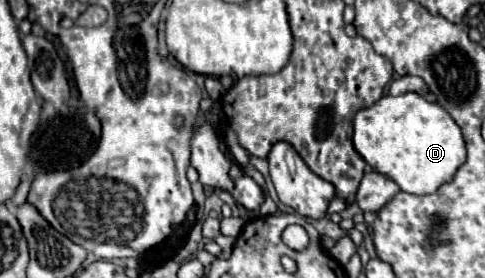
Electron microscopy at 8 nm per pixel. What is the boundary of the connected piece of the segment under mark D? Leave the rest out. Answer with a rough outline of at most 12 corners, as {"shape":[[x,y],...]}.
{"shape":[[417,93],[355,115],[353,145],[405,193],[465,159],[457,123]]}

